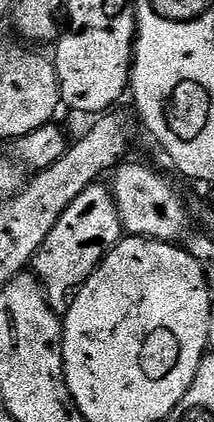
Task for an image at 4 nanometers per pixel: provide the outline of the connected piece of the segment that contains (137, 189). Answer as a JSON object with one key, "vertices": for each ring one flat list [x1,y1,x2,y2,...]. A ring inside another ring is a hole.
{"vertices":[[121,164,111,175,110,189,120,213,120,222,129,235,138,238,157,238,159,242,175,243,189,233,190,210,184,207,180,194,159,174,148,166]]}

